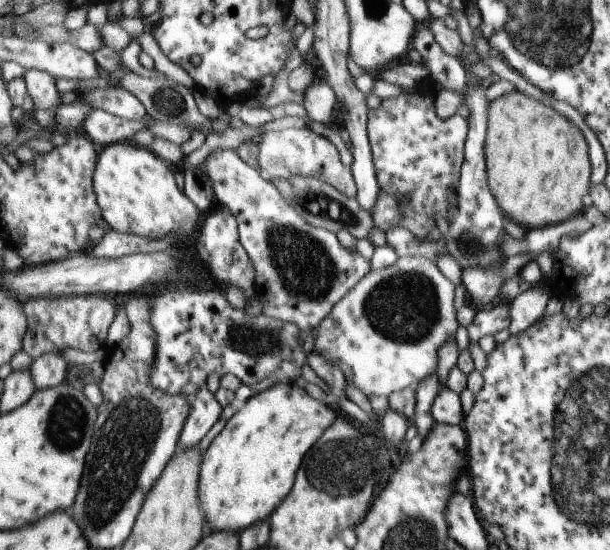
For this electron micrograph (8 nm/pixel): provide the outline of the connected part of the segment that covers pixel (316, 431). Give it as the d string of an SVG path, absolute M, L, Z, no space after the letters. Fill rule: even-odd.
M279 382L276 386L254 394L248 399L213 439L201 465L201 483L199 483L201 509L205 511L205 521L213 531L240 534L247 527L268 521L275 509L291 493L305 455L333 425L337 419L335 415L333 409L310 397L305 388L299 387L295 382Z

